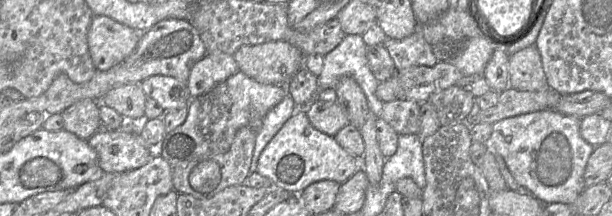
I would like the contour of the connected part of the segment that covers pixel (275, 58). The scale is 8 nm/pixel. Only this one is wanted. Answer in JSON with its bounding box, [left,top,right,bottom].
[234,41,302,85]

